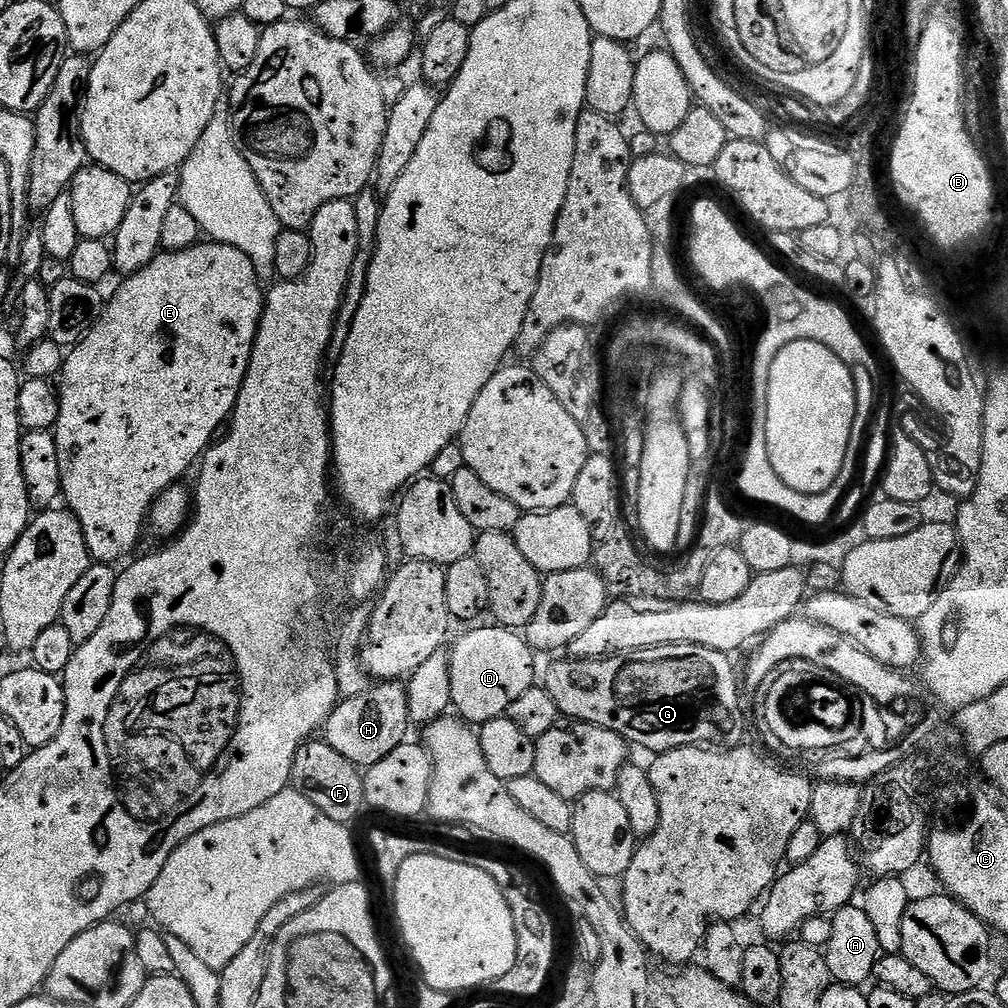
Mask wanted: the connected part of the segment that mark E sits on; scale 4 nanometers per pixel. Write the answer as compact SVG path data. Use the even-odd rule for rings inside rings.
M201 242L190 250L161 251L145 268L123 281L124 285L105 303L104 313L100 315L98 322L86 333L83 340L65 355L63 371L58 376L60 417L54 429L58 446L60 490L67 511L71 512L82 526L88 555L93 561L116 566L119 565L119 560L127 561L133 555L131 552L140 544L140 535L146 532L146 521L153 504L166 489L179 485L183 481L180 479L191 468L193 471L194 465L217 439L216 431L220 427L221 431L229 423L236 408L240 387L246 378L246 370L250 366L252 347L264 313L266 292L263 287L260 289L260 276L261 273L252 265L250 258L242 254L242 250L234 250L232 246L225 244Z

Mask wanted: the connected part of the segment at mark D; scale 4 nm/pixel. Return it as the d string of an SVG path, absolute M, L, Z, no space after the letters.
M499 626L491 627L492 628L476 628L473 632L466 633L453 648L450 648L450 655L448 657L448 661L450 662L450 694L452 695L452 708L458 713L459 719L472 726L479 726L485 724L487 720L496 720L499 716L505 715L510 706L510 702L514 702L520 695L526 694L526 690L530 690L537 683L535 660L537 657L534 655L534 649L528 645L527 639L525 639L519 631L510 628L501 628Z

